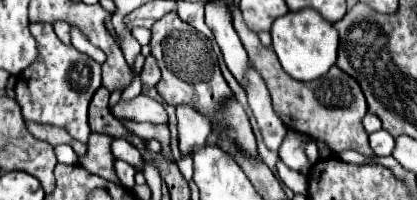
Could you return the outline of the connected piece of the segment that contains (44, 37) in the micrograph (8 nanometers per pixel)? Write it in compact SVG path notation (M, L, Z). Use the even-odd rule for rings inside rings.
M30 23L30 33L38 43L38 57L16 77L16 101L22 107L24 119L64 127L74 139L86 143L90 135L88 103L102 85L102 65L80 53L74 45L64 45L50 23Z

